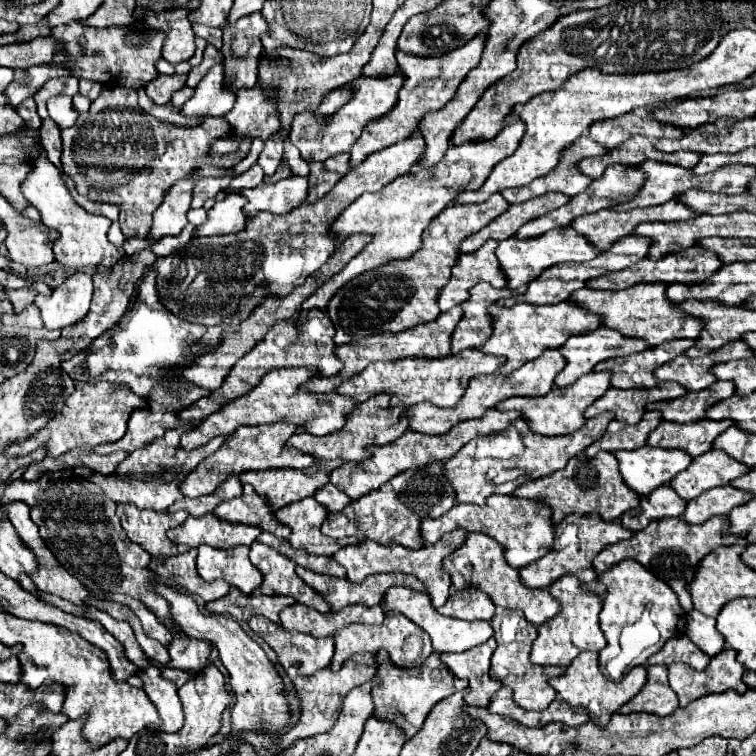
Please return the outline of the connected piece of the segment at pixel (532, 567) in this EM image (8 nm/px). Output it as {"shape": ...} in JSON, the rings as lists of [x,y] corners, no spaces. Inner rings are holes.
{"shape":[[[583,514],[583,518],[573,518],[573,516],[567,516],[563,518],[561,524],[557,524],[555,528],[555,544],[553,548],[549,550],[549,554],[545,554],[543,558],[531,562],[529,566],[521,568],[521,580],[525,586],[529,588],[547,588],[551,586],[555,580],[559,580],[561,576],[565,574],[575,574],[581,578],[583,586],[599,596],[605,596],[607,594],[607,588],[603,586],[595,586],[599,584],[599,578],[593,570],[593,558],[609,544],[615,544],[615,542],[621,542],[621,540],[627,540],[631,538],[633,532],[623,528],[617,520],[603,520],[601,516],[597,514]]]}

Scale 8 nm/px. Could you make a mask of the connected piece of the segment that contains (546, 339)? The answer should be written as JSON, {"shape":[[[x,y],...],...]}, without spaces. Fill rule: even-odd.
{"shape":[[[571,300],[553,306],[531,306],[531,304],[515,304],[513,308],[495,306],[491,312],[495,312],[495,332],[491,334],[491,340],[483,344],[481,350],[507,358],[503,368],[499,368],[499,372],[513,372],[521,368],[525,362],[535,360],[543,350],[561,348],[569,336],[593,332],[595,328],[603,326],[603,318],[599,314],[589,312]]]}

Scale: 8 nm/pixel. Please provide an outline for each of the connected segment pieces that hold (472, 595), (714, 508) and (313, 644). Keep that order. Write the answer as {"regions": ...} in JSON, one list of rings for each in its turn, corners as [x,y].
{"regions":[[[[463,588],[453,590],[443,608],[439,608],[439,612],[461,620],[491,620],[495,614],[495,604],[483,590]]],[[[719,486],[703,492],[703,496],[691,500],[687,504],[685,514],[681,516],[689,524],[703,524],[715,514],[727,516],[733,508],[747,504],[753,498],[751,492],[733,488],[733,486]]],[[[251,616],[249,626],[277,652],[277,658],[285,670],[291,664],[299,664],[299,674],[311,676],[331,664],[335,650],[333,636],[315,638],[299,630],[285,630],[281,624],[275,624],[263,616]]]]}

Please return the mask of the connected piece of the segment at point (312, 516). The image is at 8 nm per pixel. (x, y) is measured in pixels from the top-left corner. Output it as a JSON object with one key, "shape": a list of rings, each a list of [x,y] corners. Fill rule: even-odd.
{"shape":[[[305,498],[305,500],[299,500],[299,502],[293,502],[293,504],[287,504],[283,508],[279,508],[275,512],[277,520],[281,520],[283,524],[287,524],[293,534],[291,534],[291,546],[293,548],[303,548],[311,554],[325,554],[325,556],[333,556],[339,548],[345,548],[349,544],[359,544],[359,540],[355,538],[341,538],[341,540],[331,540],[329,536],[323,536],[321,534],[321,524],[327,516],[327,508],[323,508],[315,498]]]}

